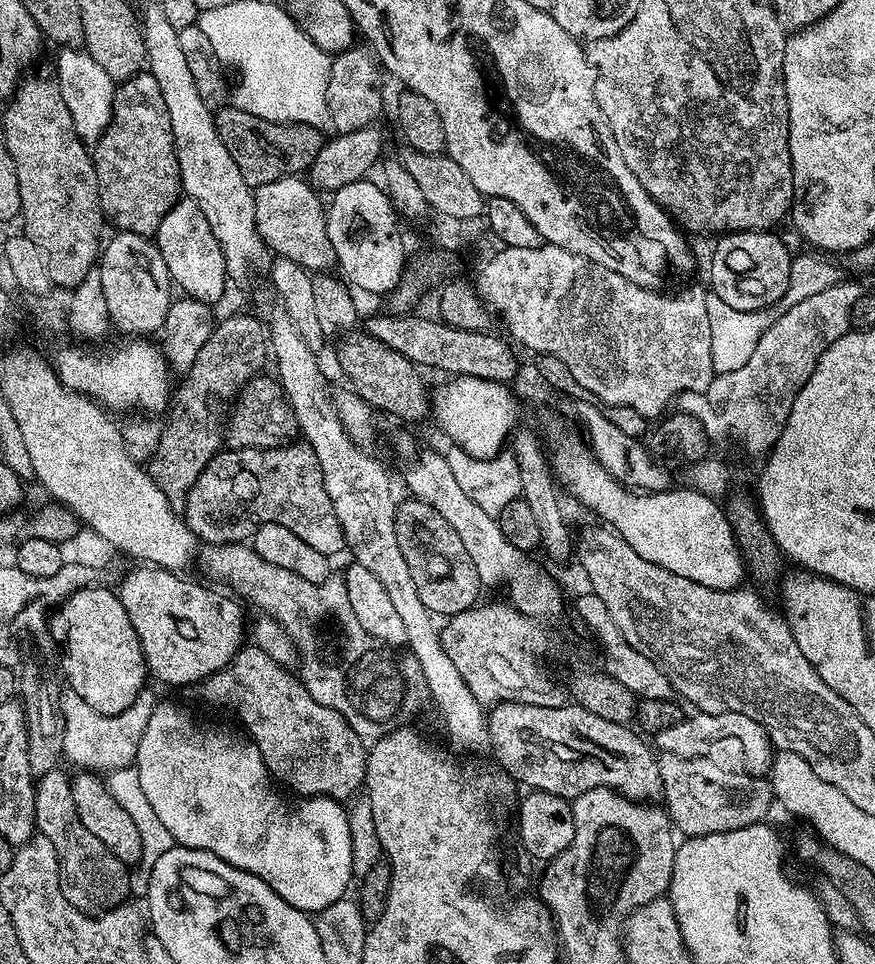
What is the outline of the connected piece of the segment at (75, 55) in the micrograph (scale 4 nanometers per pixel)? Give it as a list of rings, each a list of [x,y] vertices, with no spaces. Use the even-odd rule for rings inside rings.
[[[60,48],[57,53],[54,79],[56,85],[60,87],[62,102],[66,102],[66,110],[70,110],[70,118],[74,118],[74,130],[78,130],[78,138],[89,146],[95,145],[112,121],[117,81],[112,80],[110,74],[106,74],[106,70],[102,70],[102,66],[98,66],[98,62],[94,62],[94,58],[84,48]]]

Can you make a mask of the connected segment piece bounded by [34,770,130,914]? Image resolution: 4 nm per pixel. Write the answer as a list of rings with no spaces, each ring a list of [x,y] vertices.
[[[63,770],[48,772],[35,781],[36,797],[34,814],[36,832],[54,842],[54,850],[60,859],[60,888],[64,896],[80,912],[108,914],[129,899],[129,865],[122,863],[78,818],[72,801],[72,782],[69,773]]]

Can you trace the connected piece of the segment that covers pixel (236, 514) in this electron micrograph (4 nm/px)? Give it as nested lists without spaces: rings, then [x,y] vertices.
[[[292,442],[283,448],[244,446],[234,449],[233,452],[217,452],[214,459],[202,470],[198,482],[194,482],[194,486],[184,497],[182,515],[197,539],[208,544],[240,542],[251,537],[261,524],[281,524],[286,526],[286,530],[294,530],[294,534],[298,534],[302,542],[314,546],[314,550],[322,550],[322,554],[330,558],[336,558],[346,548],[338,514],[334,514],[330,494],[326,494],[322,466],[307,442]]]

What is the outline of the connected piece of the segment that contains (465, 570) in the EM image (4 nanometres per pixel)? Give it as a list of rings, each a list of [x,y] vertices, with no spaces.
[[[415,498],[397,505],[395,533],[410,576],[422,602],[433,615],[447,618],[463,613],[479,601],[482,583],[458,532],[432,506]]]

